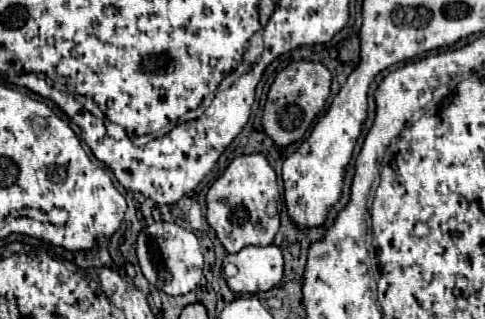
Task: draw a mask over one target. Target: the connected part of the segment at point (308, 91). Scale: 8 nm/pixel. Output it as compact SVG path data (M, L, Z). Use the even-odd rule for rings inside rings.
M292 61L286 69L282 69L266 97L264 113L262 113L262 127L266 135L276 145L290 145L306 135L306 131L312 127L318 113L324 109L326 99L330 95L332 75L322 63L314 61Z

